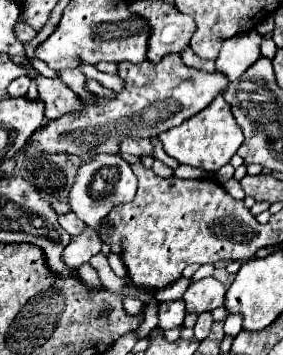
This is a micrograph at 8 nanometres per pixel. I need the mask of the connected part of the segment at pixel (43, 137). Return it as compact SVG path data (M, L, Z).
M169 53L161 61L153 63L149 59L141 63L121 61L117 63L117 75L123 79L123 91L115 93L113 99L91 95L91 99L81 99L79 113L65 113L59 119L47 121L31 139L25 149L39 149L43 153L67 153L91 159L99 153L119 153L119 145L125 137L151 139L163 131L181 125L187 117L203 111L217 93L227 87L227 77L219 73L205 73L191 69L183 63L181 53Z

